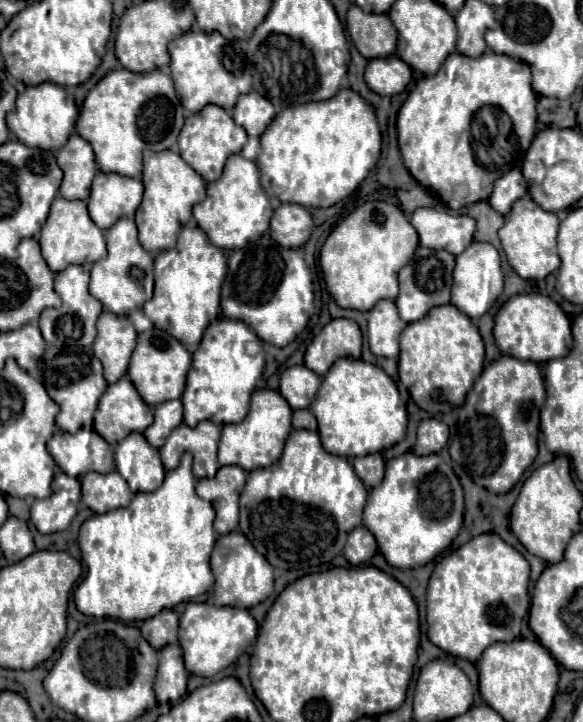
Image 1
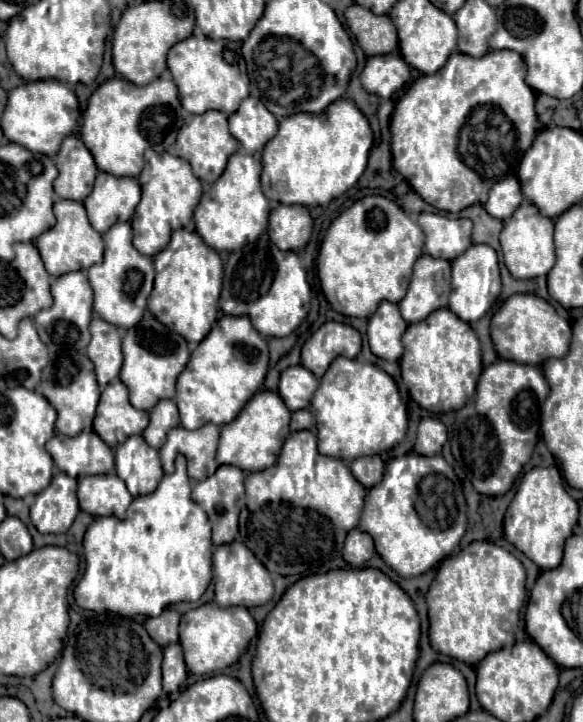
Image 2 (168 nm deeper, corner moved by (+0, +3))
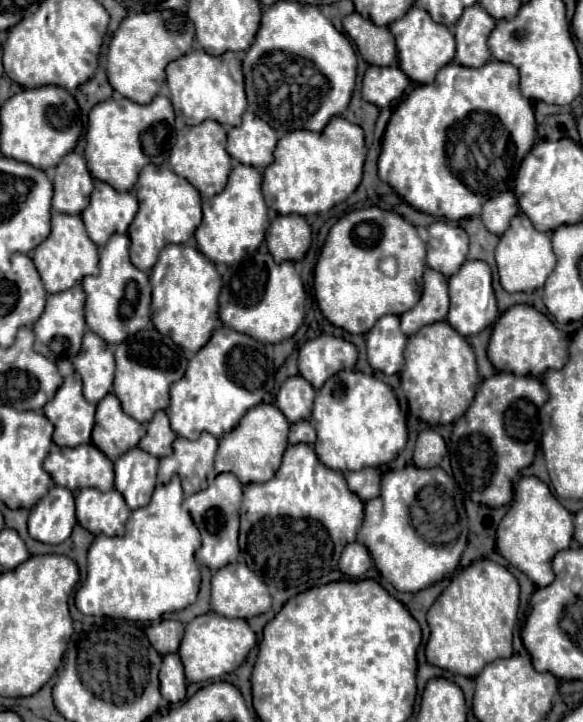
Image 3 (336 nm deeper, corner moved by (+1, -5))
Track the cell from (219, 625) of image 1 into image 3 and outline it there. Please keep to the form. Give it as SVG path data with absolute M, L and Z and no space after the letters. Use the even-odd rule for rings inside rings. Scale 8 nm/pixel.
M214 611L192 619L186 625L180 651L178 651L184 661L184 673L188 683L206 681L236 671L246 659L246 655L250 653L250 649L254 647L254 643L256 643L256 635L244 619L228 619Z

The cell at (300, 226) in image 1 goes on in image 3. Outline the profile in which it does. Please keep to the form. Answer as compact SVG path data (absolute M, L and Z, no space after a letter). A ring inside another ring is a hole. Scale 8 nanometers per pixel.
M278 215L266 231L268 251L276 263L302 261L310 241L310 225L300 215Z

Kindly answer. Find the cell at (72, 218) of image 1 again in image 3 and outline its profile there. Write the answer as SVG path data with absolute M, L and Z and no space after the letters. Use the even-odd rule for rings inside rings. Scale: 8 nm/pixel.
M52 213L52 233L44 243L34 249L32 259L48 293L60 293L80 283L86 275L98 273L98 249L88 237L80 215Z

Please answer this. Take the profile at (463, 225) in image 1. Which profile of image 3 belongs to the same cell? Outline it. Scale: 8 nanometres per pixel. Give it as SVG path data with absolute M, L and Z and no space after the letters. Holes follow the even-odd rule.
M432 223L428 225L428 267L452 277L456 269L466 261L468 255L468 235L462 227L452 227L448 223Z

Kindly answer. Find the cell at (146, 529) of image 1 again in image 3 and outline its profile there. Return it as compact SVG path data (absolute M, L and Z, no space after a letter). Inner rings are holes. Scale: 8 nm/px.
M174 475L170 483L155 488L146 507L130 515L124 537L96 535L88 549L88 577L74 597L80 613L154 621L164 613L186 609L196 601L200 565L194 553L200 547L200 531L182 503L184 491L180 477Z

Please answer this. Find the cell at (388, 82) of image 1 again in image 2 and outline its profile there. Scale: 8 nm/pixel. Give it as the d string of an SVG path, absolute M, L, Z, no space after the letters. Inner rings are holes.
M389 53L379 57L369 57L365 69L361 71L361 83L367 93L389 99L410 81L409 65L401 55Z

